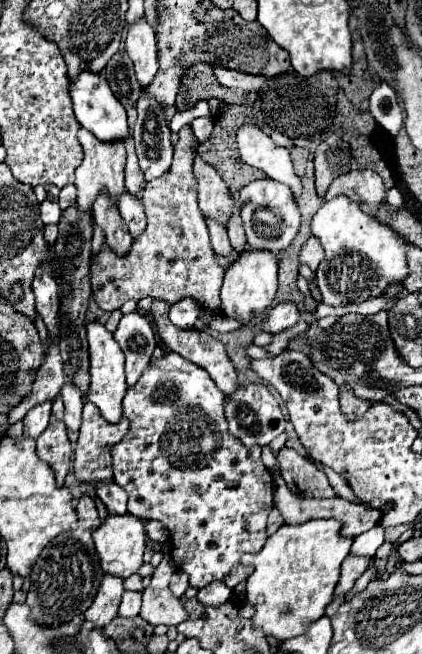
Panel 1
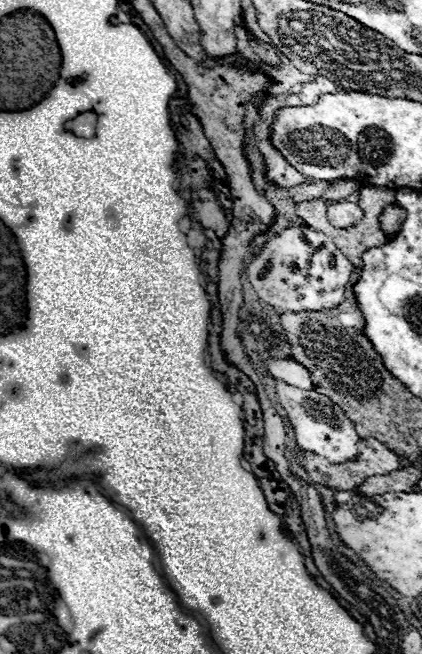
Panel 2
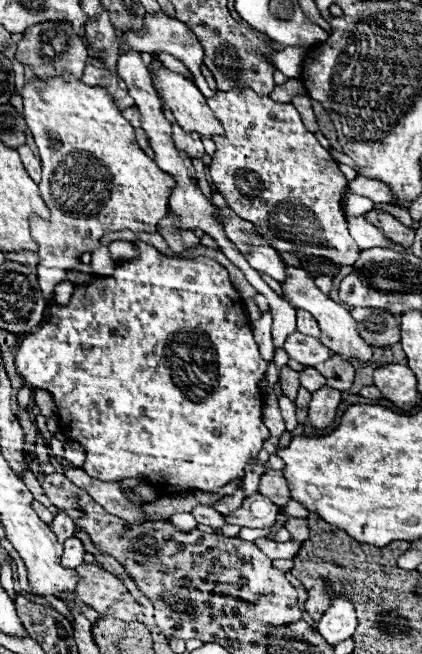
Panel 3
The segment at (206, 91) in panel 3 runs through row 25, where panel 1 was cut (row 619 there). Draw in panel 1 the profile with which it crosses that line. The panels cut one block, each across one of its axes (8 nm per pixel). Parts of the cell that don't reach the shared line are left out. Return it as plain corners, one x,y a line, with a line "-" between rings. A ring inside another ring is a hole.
166,554
162,562
156,566
152,574
150,586
142,592
142,610
140,616
150,622
152,626
156,624
166,624
166,626
178,626
178,622
186,620
188,614
182,608
180,600
172,596
168,582
170,576
176,572
176,566
172,558

